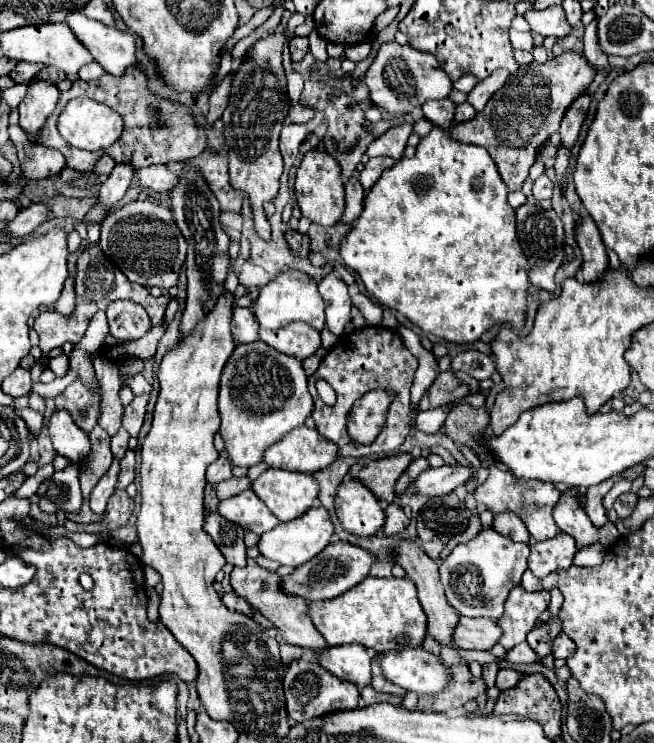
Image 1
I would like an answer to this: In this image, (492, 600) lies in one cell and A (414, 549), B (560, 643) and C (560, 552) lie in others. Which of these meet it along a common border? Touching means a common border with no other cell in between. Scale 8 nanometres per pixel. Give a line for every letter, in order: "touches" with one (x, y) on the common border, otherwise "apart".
A: touches (444, 592)
B: apart
C: touches (528, 556)

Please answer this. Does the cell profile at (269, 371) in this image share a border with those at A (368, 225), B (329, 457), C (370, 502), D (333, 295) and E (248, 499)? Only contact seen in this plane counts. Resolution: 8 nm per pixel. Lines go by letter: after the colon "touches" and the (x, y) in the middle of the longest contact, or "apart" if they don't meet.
A: apart
B: touches (278, 440)
C: apart
D: apart
E: apart

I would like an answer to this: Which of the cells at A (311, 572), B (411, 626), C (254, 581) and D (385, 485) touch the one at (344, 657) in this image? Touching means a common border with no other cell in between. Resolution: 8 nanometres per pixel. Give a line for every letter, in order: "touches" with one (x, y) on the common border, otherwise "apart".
A: apart
B: touches (355, 643)
C: touches (320, 653)
D: apart

